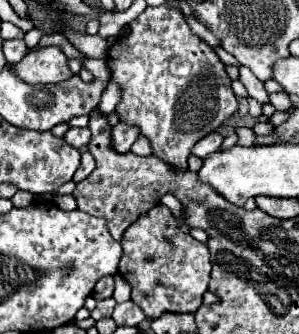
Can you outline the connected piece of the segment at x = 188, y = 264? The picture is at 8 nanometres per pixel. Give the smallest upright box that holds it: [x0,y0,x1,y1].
[119,204,211,318]

